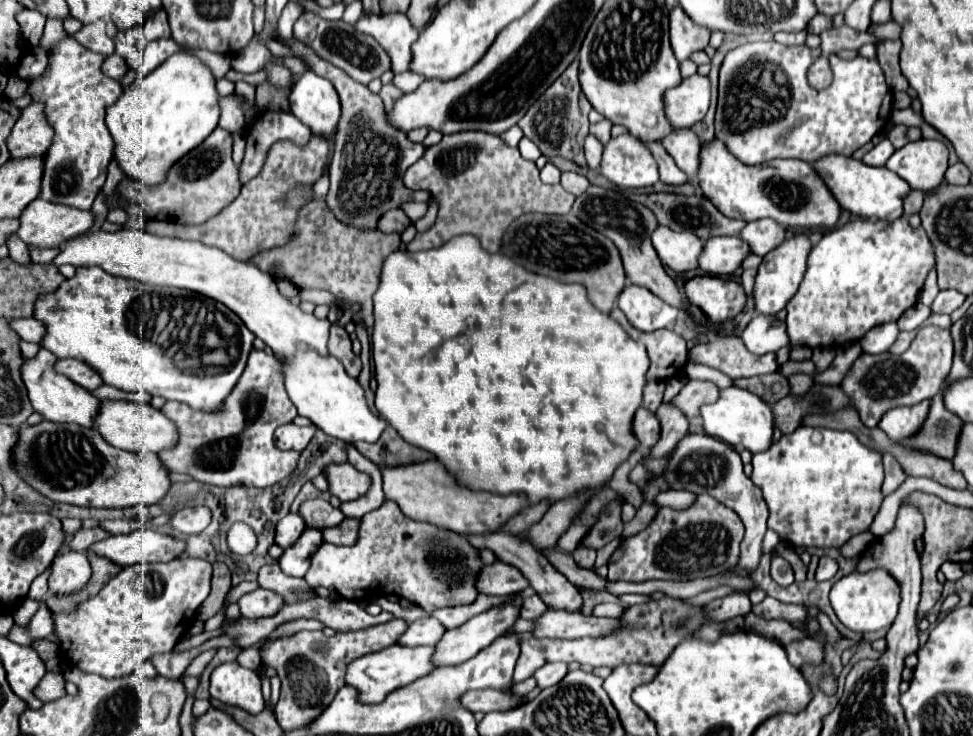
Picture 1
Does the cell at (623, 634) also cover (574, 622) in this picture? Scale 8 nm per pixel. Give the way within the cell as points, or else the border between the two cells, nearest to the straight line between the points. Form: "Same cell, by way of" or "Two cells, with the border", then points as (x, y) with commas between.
Two cells, with the border (530, 636), (554, 639), (602, 636), (604, 633), (609, 633), (610, 629), (614, 629), (615, 621)

